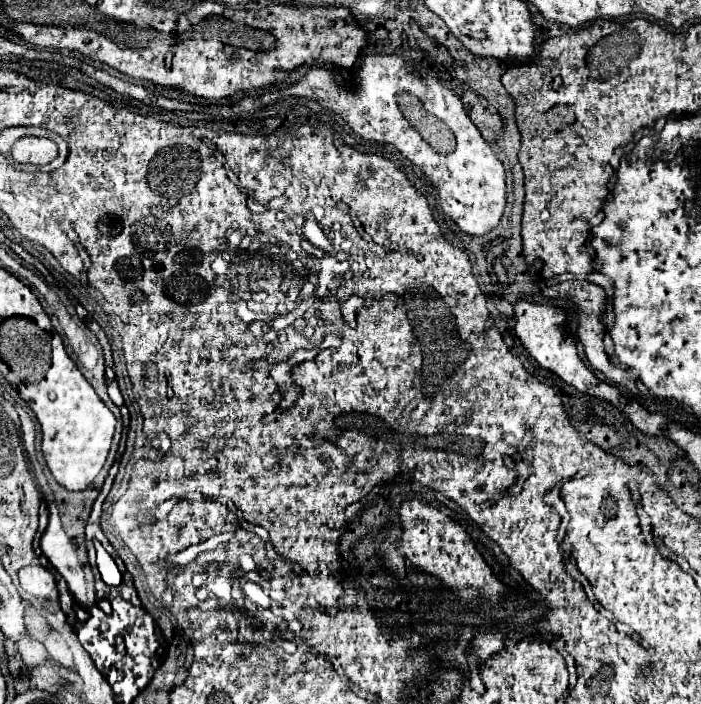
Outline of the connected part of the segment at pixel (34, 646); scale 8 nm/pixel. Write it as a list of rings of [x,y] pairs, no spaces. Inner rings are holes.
[[[22,637],[16,641],[16,645],[18,645],[18,651],[20,651],[20,655],[28,667],[44,663],[48,657],[48,651],[44,649],[44,645],[32,637]]]

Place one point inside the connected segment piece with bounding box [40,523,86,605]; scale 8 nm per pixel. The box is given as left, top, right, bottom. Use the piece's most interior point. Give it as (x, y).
(66, 563)

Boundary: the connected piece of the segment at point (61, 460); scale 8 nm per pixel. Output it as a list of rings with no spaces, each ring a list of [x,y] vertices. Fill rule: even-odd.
[[[58,333],[52,335],[52,347],[54,363],[48,375],[30,387],[22,387],[20,383],[18,391],[40,423],[42,455],[52,477],[68,491],[84,491],[106,463],[116,417],[68,357]]]

